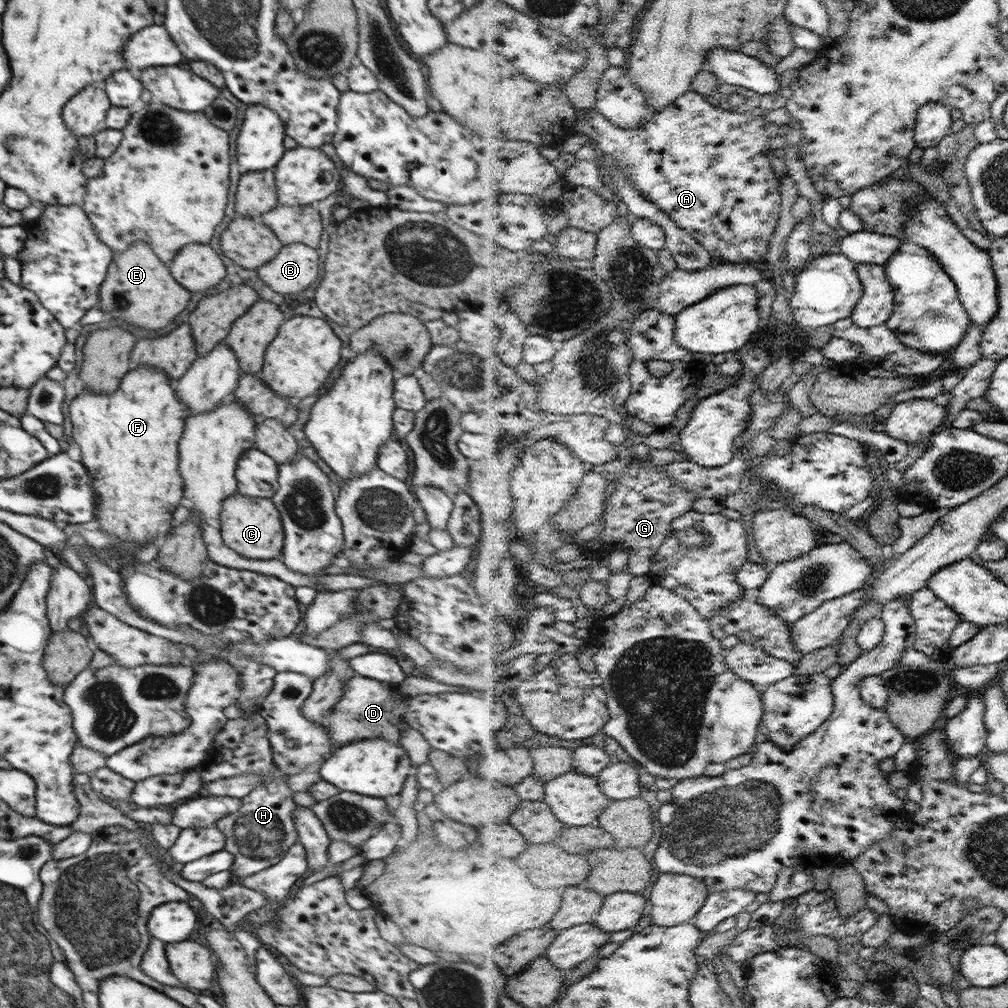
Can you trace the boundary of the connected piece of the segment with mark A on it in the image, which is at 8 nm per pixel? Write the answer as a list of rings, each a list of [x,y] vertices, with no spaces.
[[[691,90],[649,118],[641,129],[621,128],[592,108],[577,111],[574,131],[589,136],[603,154],[612,156],[616,164],[626,168],[631,181],[635,182],[634,187],[701,241],[718,262],[754,263],[767,258],[769,244],[781,218],[780,183],[769,159],[772,150],[767,127],[770,122],[765,112],[767,110],[761,107],[744,113],[732,112],[722,104],[711,104],[706,95]]]

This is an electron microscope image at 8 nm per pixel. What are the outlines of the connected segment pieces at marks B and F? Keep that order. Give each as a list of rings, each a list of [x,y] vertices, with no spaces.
[[[306,244],[283,245],[268,263],[256,268],[259,278],[280,295],[297,294],[307,288],[319,268],[319,258],[314,248]]]
[[[132,366],[128,372],[123,376],[118,388],[111,394],[95,394],[95,392],[87,392],[85,388],[77,388],[74,392],[75,396],[69,404],[69,420],[73,425],[71,430],[71,437],[73,442],[78,446],[81,452],[81,464],[87,469],[88,475],[92,478],[90,485],[92,491],[96,494],[95,511],[93,511],[93,527],[101,529],[110,535],[117,536],[127,544],[145,544],[151,538],[156,536],[165,536],[166,532],[171,528],[172,514],[179,504],[183,503],[183,487],[184,480],[180,477],[178,471],[178,442],[183,436],[184,420],[187,418],[187,410],[183,408],[183,404],[175,398],[173,394],[173,387],[169,384],[167,376],[161,374],[158,368]]]

